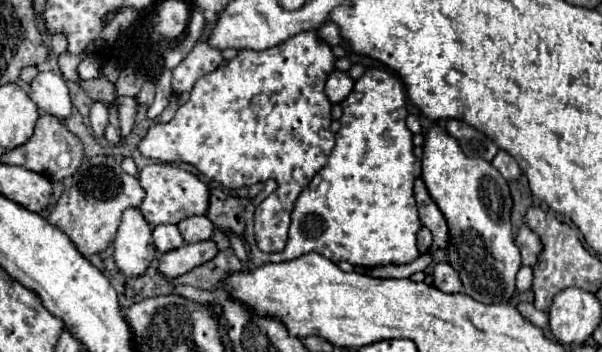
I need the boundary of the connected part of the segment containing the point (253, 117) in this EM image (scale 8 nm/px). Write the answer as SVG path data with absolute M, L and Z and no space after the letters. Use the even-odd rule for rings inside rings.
M314 30L300 32L282 42L278 48L268 48L264 52L240 50L238 56L226 66L196 80L188 102L176 110L170 122L154 122L148 128L148 134L140 140L138 150L142 156L160 162L188 162L204 176L220 182L226 188L240 188L244 184L274 178L278 182L278 190L274 198L268 198L268 204L276 200L276 206L268 206L264 202L264 216L254 218L254 230L260 250L280 252L288 240L290 212L298 194L304 190L304 186L308 186L316 170L324 166L334 146L334 134L330 132L332 104L324 94L324 84L336 70L334 62L336 58L332 48Z

